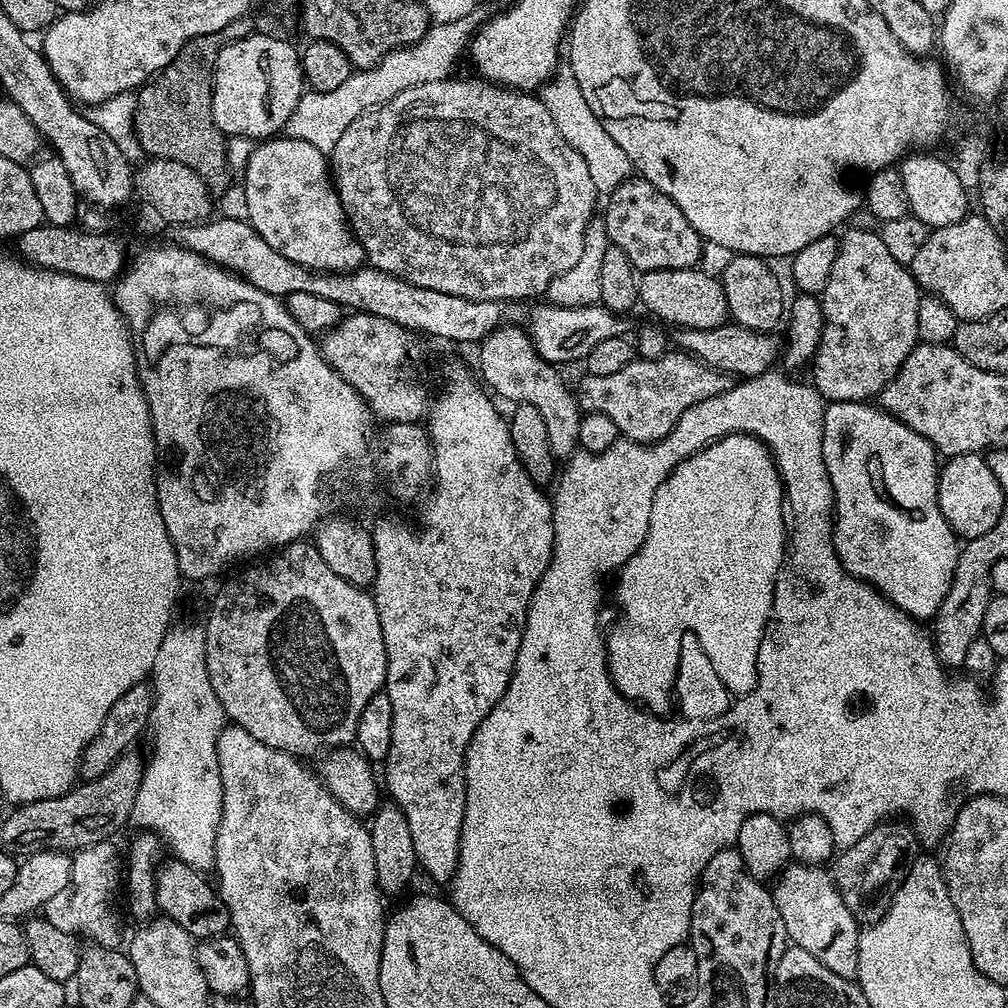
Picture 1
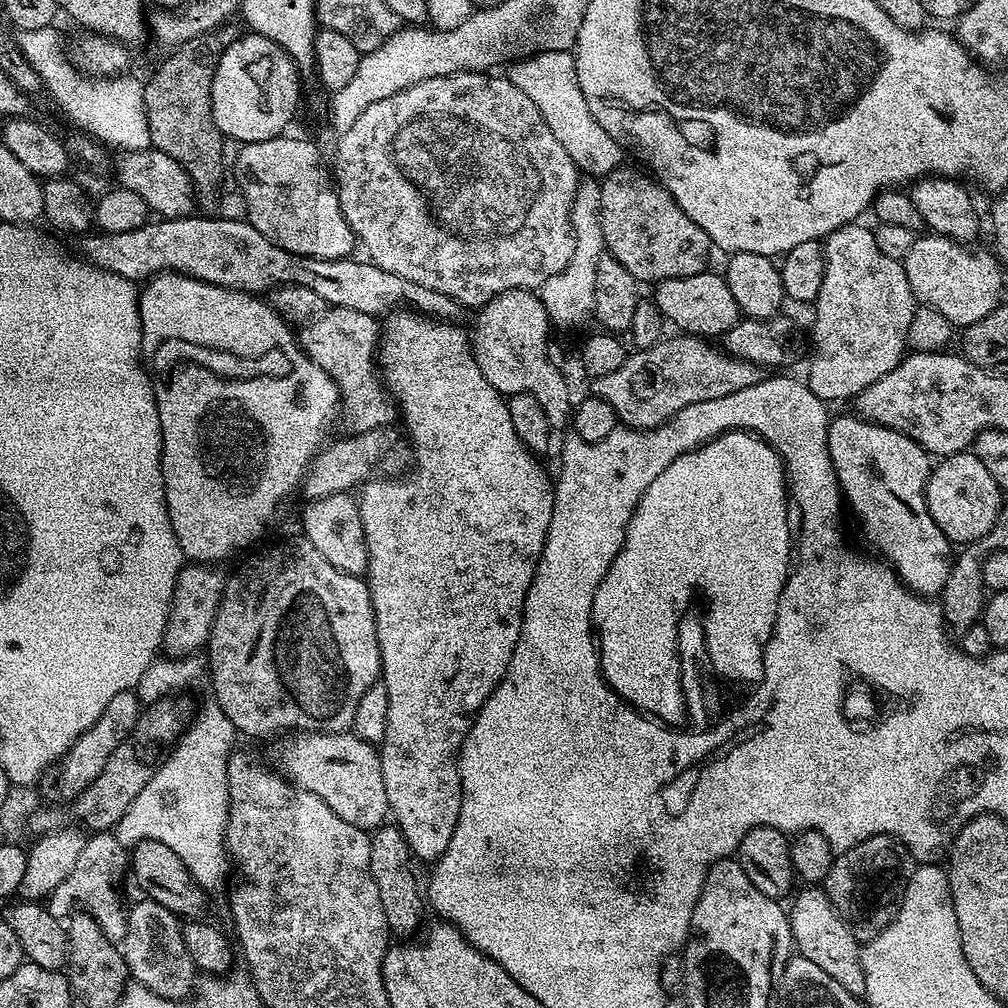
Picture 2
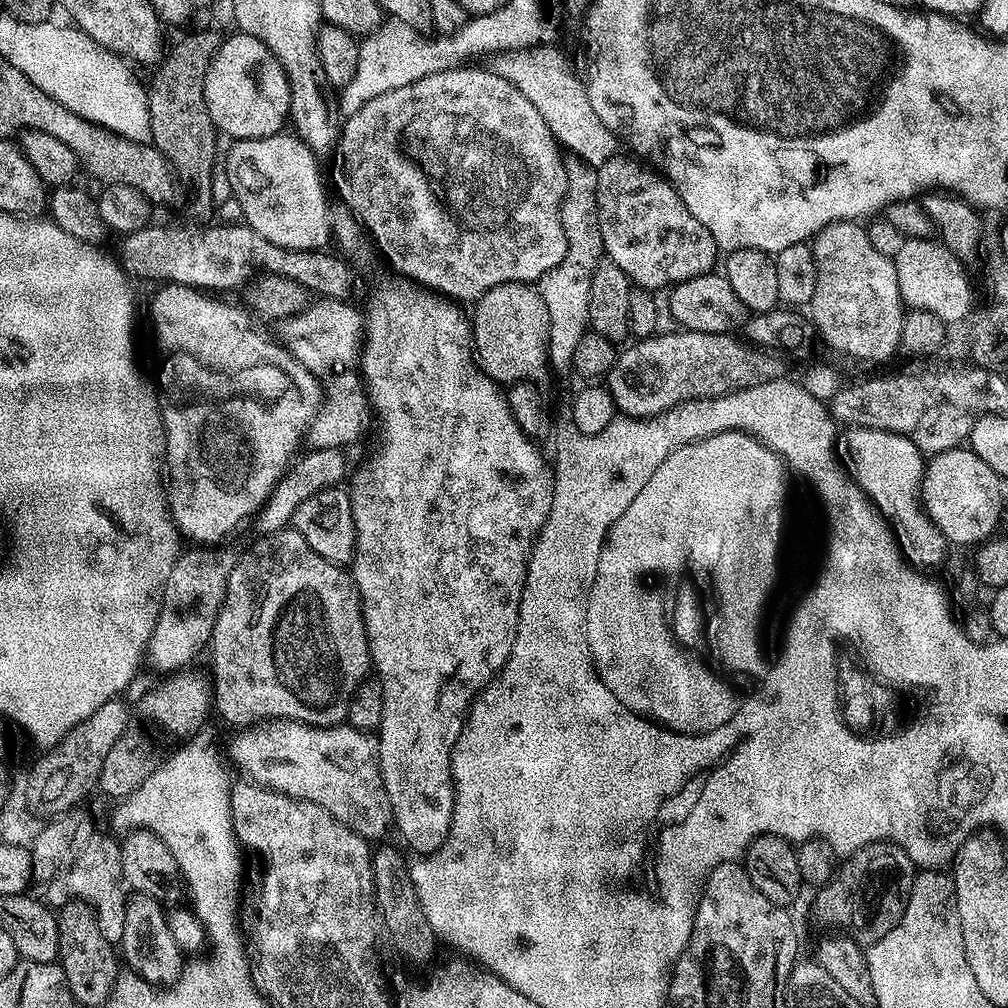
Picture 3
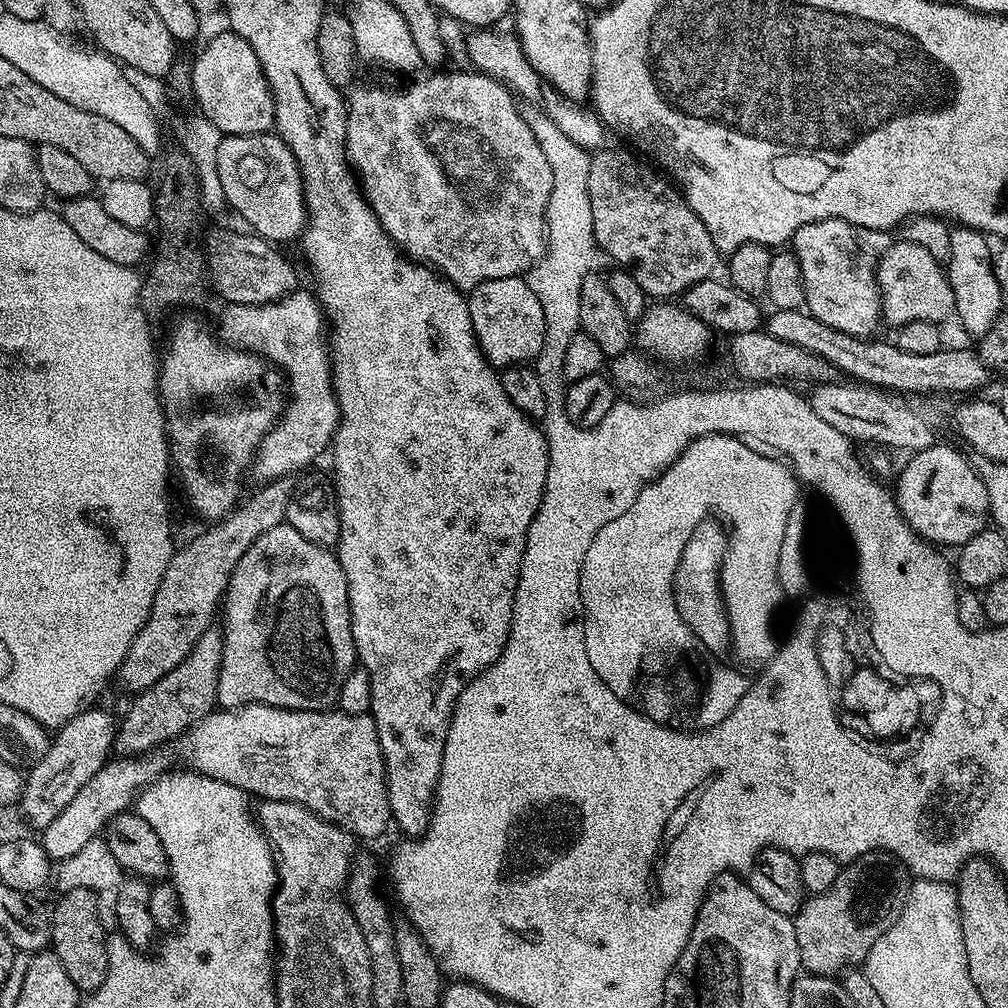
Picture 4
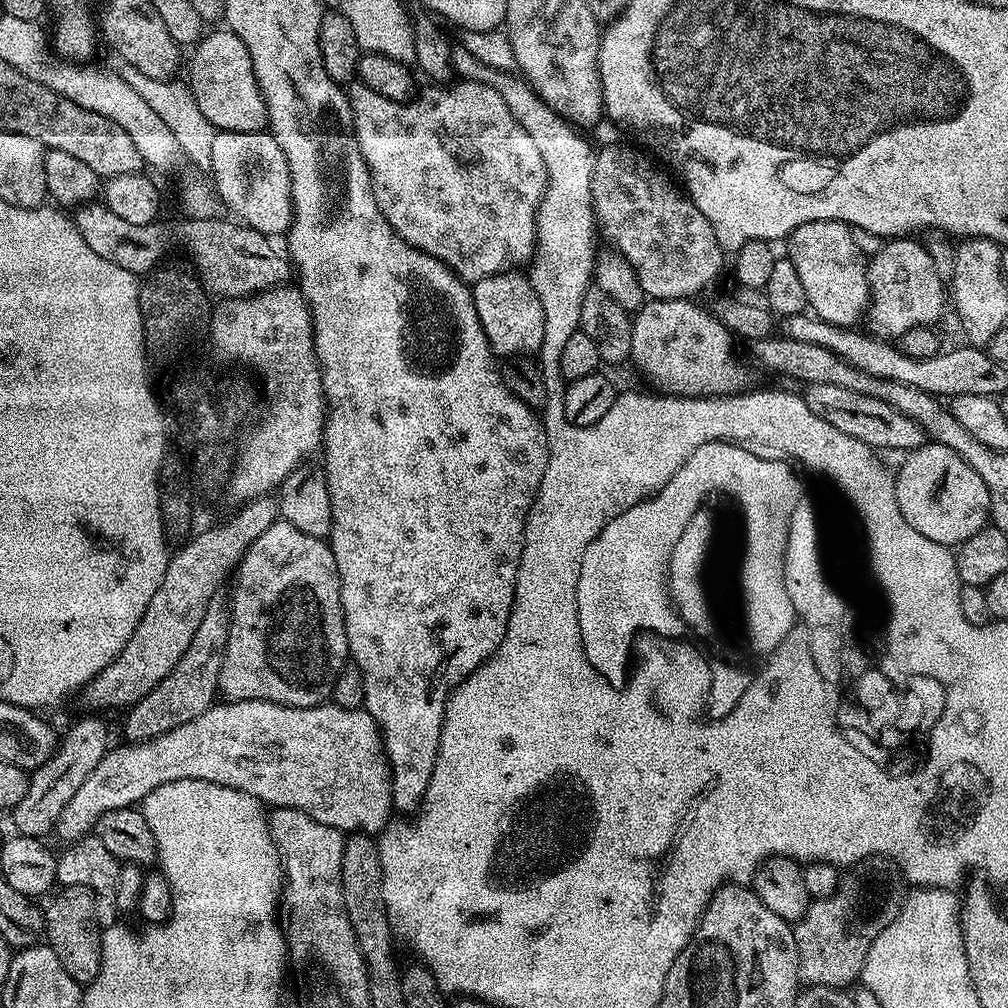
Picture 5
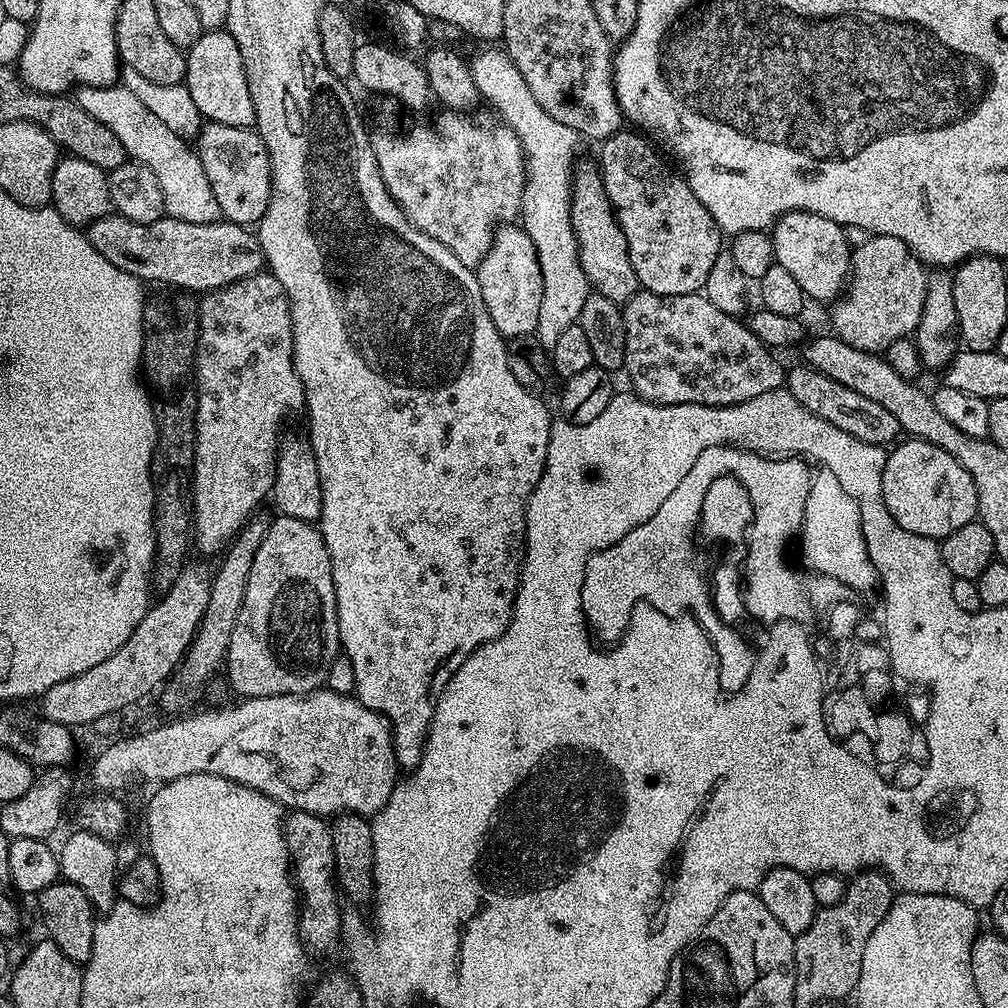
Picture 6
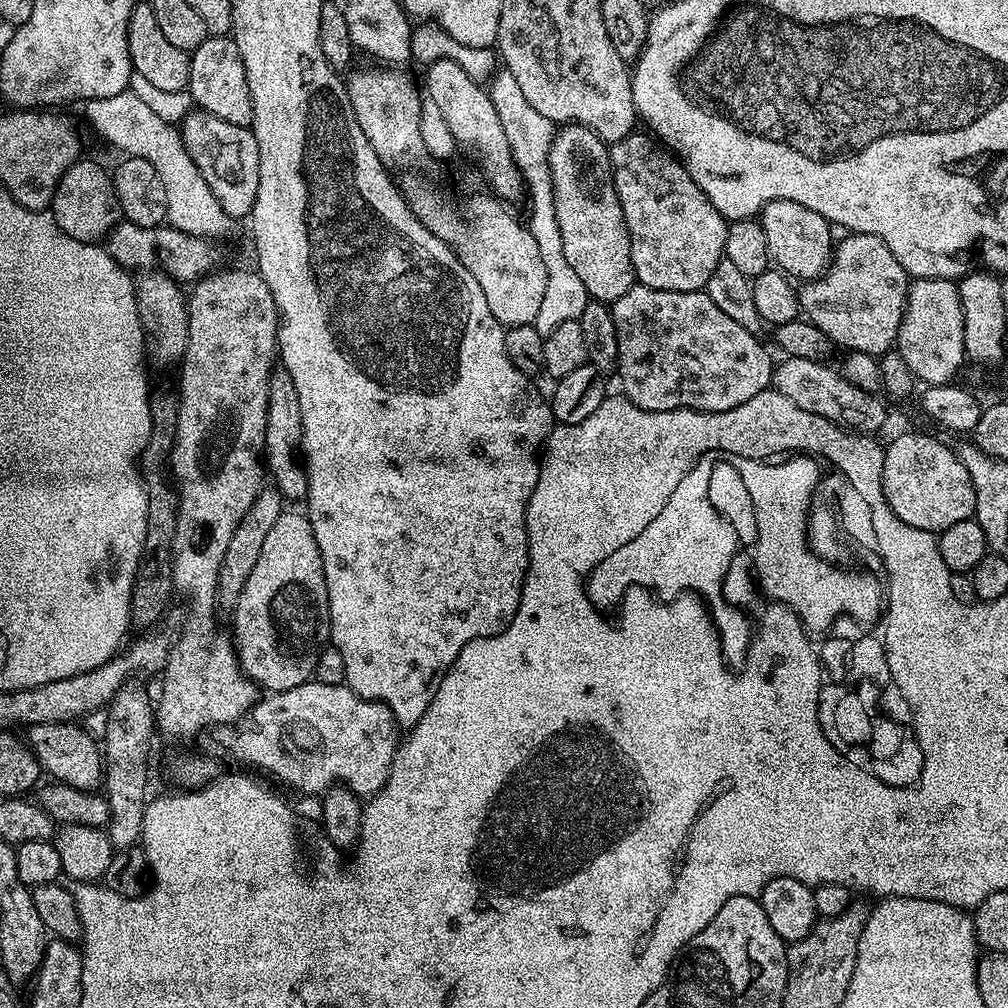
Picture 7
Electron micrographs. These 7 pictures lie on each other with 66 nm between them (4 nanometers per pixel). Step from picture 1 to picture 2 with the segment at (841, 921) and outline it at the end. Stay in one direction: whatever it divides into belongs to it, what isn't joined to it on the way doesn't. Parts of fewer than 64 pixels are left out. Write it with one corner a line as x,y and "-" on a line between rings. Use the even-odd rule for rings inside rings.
804,886
795,893
790,904
790,919
792,921
792,939
794,948
799,955
804,956
814,966
822,966
838,986
850,990
850,994
863,997
866,990
866,974
862,970
861,941
857,940
855,932
848,923
836,912
830,898
820,886

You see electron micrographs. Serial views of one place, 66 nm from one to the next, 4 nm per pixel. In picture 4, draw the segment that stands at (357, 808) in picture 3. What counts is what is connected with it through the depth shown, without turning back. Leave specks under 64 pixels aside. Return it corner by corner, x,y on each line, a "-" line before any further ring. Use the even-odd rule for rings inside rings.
248,704
245,708
231,710
214,710
205,720
200,720
193,728
189,728
179,737
180,756
185,760
187,767
194,772
200,772
203,776
209,776
215,780
226,782
230,786
240,788
246,794
260,800
281,800
282,802
294,802
306,806
314,814
318,814
323,820
329,820
344,831
352,833
353,837
364,840
372,840
387,830
388,824
393,823
390,802
388,801
388,775
384,769
384,755
382,746
378,742
378,730
372,721
371,715
351,716
339,710
326,712
292,712
289,708
275,708
269,704

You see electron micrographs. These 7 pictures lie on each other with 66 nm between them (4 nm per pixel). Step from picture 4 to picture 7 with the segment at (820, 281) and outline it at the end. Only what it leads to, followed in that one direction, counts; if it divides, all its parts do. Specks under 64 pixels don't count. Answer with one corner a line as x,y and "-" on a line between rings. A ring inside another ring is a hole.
775,200
760,209
758,219
762,230
766,230
766,242
771,263
779,271
800,282
817,280
828,271
834,255
832,225
818,210
802,206
789,200

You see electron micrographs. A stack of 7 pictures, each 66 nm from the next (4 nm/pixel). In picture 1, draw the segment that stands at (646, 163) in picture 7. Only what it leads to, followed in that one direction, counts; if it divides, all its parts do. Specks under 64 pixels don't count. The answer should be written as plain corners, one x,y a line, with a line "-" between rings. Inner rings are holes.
629,178
620,183
607,197
608,209
602,213
604,229
611,244
624,251
637,273
654,270
696,268
703,254
705,241
686,222
686,214
648,180

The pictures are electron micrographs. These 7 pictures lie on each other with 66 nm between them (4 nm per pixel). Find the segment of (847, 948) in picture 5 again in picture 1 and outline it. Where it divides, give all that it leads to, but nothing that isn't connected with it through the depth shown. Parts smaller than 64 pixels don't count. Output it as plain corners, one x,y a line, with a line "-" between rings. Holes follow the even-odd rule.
881,822
876,825
874,830
870,830
854,846
843,849
835,857
834,879
838,890
842,894
842,902
854,914
856,923
861,926
876,924
883,916
888,913
888,907
892,905
892,899
897,890
902,886
902,882
908,876
908,870
912,867
914,853
912,851
918,848
916,833
907,823
904,822

